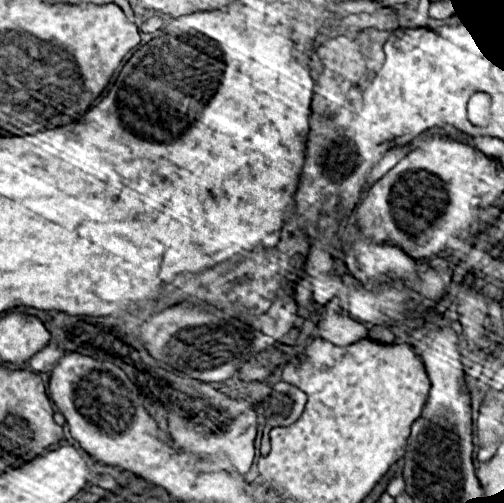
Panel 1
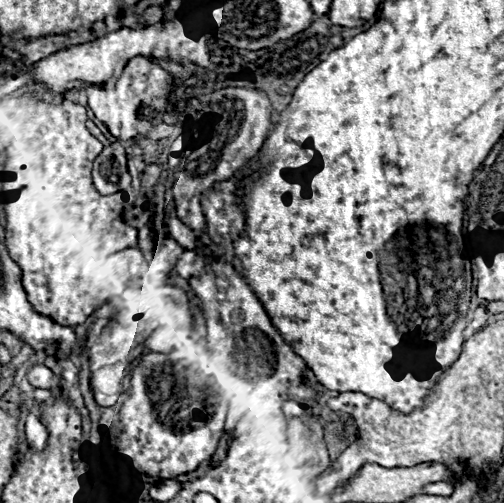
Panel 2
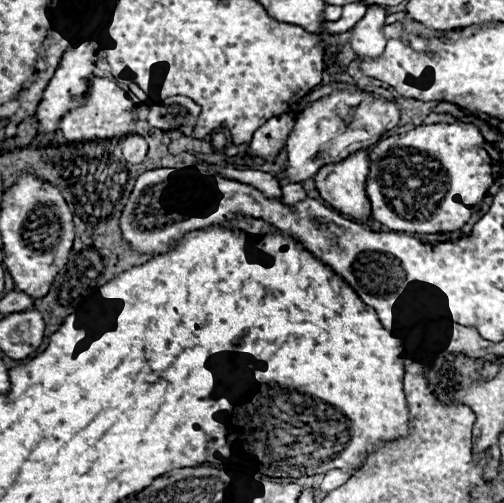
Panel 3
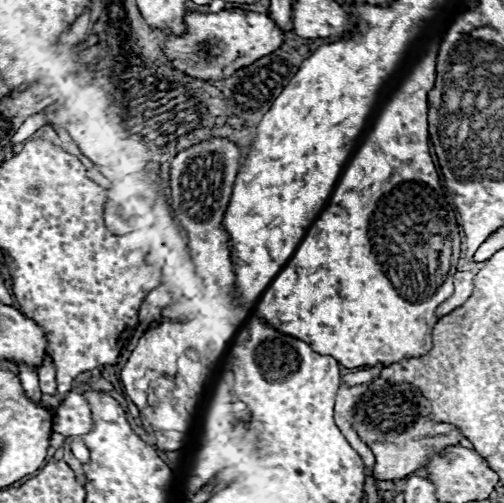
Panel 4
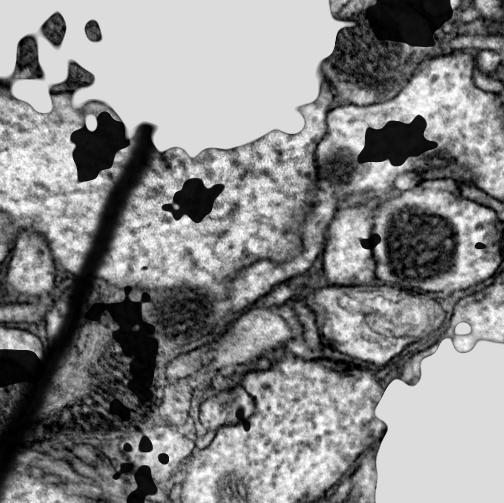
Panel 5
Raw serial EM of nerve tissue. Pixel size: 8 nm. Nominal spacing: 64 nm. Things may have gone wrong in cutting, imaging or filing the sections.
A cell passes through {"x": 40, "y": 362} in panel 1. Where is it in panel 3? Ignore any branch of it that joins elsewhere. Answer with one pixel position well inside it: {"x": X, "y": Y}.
{"x": 17, "y": 303}

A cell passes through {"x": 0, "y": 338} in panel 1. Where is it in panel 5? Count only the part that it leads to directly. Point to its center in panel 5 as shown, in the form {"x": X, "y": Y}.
{"x": 31, "y": 268}

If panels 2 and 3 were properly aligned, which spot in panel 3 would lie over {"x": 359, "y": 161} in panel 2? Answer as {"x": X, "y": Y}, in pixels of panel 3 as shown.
{"x": 174, "y": 354}

